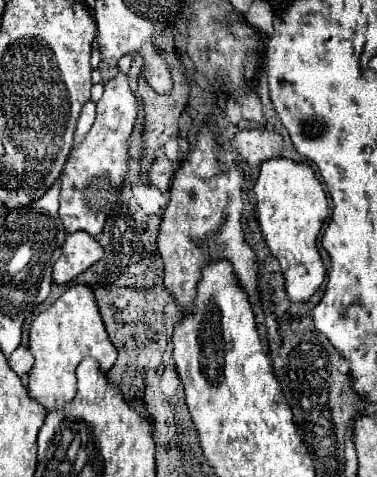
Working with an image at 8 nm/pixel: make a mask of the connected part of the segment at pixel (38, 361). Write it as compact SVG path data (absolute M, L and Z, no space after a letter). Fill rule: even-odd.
M71 285L53 305L39 313L29 327L29 351L33 353L35 363L29 371L27 389L47 411L59 409L75 397L75 369L85 357L95 357L101 371L107 373L117 359L117 349L105 331L95 303L95 291L87 285Z

